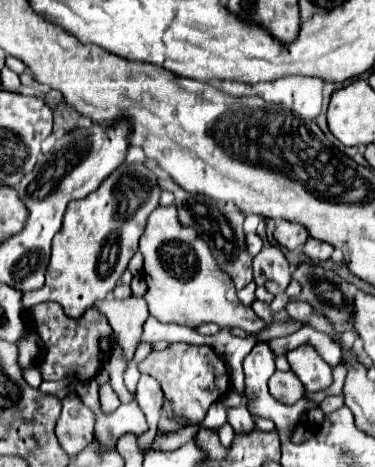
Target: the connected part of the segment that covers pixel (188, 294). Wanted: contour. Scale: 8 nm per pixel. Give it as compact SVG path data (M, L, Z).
M175 206L157 208L151 212L139 242L139 252L144 258L142 273L149 286L145 300L151 316L159 318L161 322L173 322L189 328L209 322L215 322L221 328L237 326L249 334L257 334L267 328L267 324L251 308L239 302L231 278L219 268L217 260L207 248L207 242L195 228L179 222Z

